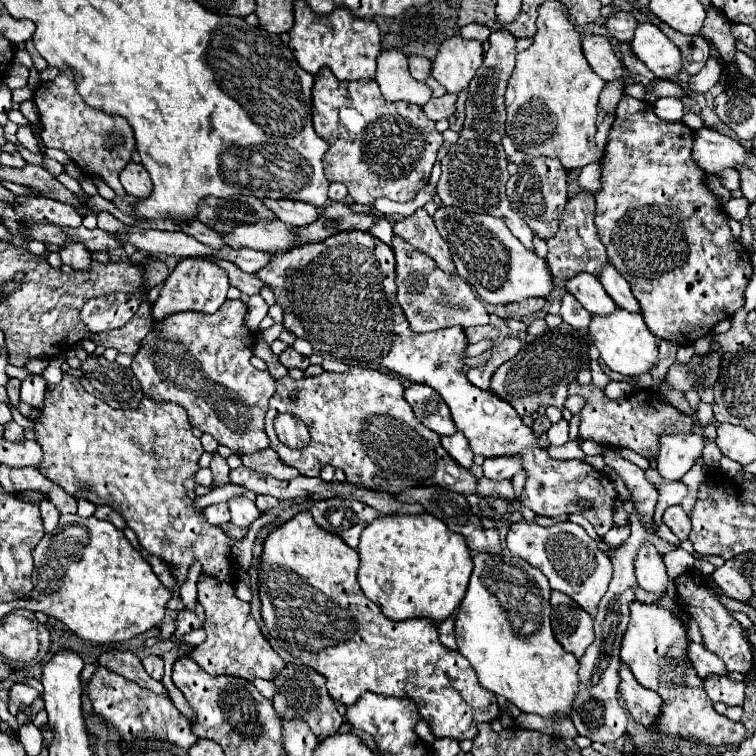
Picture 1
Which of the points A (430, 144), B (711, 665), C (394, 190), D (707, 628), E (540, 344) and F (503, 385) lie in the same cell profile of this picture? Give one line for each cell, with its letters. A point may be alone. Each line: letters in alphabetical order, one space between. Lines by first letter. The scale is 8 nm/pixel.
A C
B
D
E F

